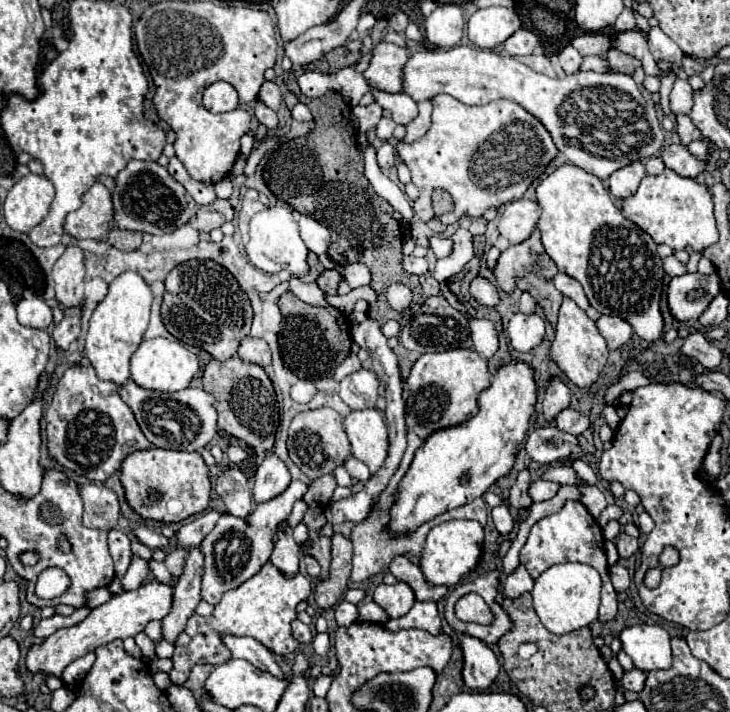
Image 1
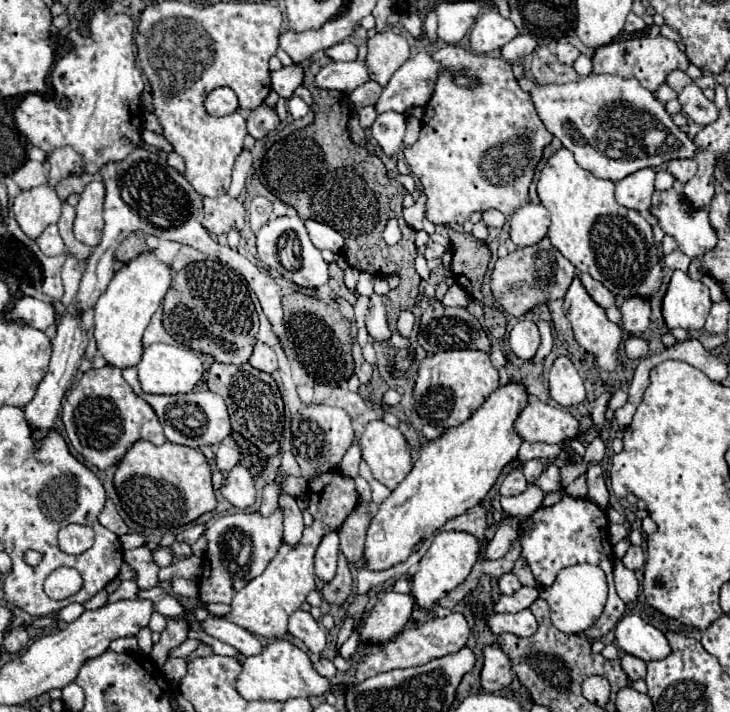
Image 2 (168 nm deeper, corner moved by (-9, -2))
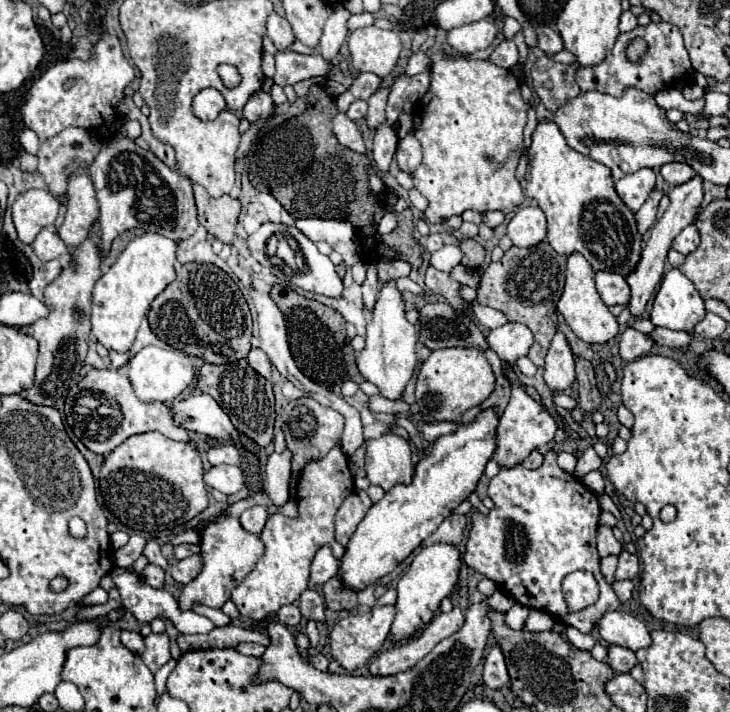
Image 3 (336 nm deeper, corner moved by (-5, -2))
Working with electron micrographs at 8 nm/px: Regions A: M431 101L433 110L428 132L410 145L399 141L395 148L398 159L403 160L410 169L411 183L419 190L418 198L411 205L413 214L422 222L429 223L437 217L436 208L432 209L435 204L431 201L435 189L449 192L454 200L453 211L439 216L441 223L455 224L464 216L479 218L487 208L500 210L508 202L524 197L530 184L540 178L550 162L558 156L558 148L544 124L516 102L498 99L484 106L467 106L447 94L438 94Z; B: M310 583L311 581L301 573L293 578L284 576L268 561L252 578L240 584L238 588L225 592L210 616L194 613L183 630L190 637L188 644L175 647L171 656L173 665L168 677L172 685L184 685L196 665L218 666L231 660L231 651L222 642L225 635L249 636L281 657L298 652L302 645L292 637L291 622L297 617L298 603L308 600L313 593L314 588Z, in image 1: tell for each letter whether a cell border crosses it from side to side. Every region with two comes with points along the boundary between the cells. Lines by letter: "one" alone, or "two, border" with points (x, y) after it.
A: one
B: one

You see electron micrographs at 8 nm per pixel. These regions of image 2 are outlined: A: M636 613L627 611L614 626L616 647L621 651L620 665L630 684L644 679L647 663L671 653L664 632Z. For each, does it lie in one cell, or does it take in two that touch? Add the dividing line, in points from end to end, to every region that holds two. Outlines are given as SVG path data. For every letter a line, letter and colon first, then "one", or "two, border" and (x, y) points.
A: two, border (621, 653), (630, 653), (640, 657), (646, 663)

